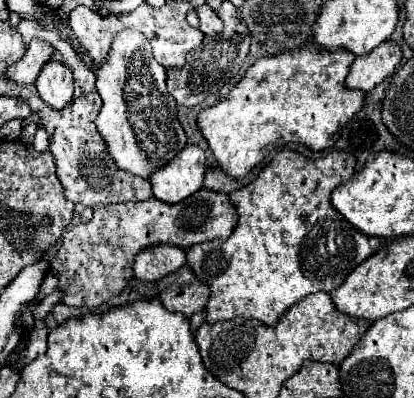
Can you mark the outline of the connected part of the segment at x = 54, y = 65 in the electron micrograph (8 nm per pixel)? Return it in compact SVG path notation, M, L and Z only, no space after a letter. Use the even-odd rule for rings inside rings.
M60 61L46 63L46 67L42 67L34 85L38 89L38 95L52 109L64 109L70 103L72 93L74 93L72 71Z

